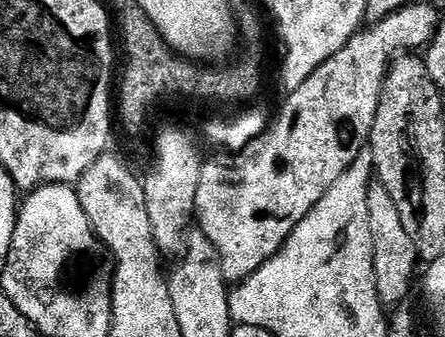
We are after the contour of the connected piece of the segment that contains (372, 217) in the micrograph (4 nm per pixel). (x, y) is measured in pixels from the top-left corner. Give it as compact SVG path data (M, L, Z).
M372 181L365 191L365 201L369 204L369 232L373 236L373 272L377 280L377 292L384 307L395 308L399 301L411 290L411 281L415 278L415 265L421 259L413 240L405 233L397 204L390 198L389 192L378 182Z

